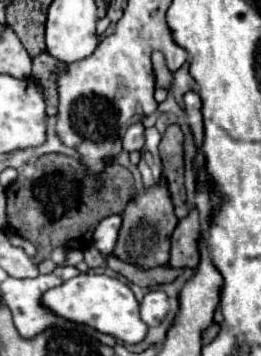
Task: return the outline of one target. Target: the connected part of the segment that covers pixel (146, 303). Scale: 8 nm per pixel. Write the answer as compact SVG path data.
M151 290L149 294L145 294L141 302L141 318L147 326L159 326L159 322L167 316L167 312L169 302L163 290Z

